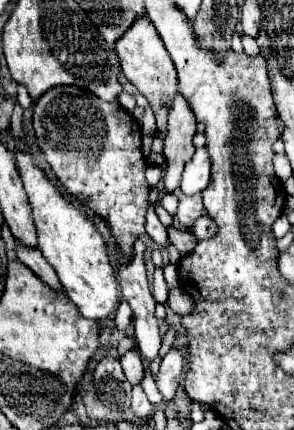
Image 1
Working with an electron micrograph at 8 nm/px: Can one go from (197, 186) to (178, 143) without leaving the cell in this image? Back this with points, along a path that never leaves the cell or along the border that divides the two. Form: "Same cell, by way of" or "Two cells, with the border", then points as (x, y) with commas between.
Two cells, with the border (180, 190), (184, 168), (186, 167), (186, 164), (192, 159), (192, 156), (194, 155), (194, 152), (197, 149)

